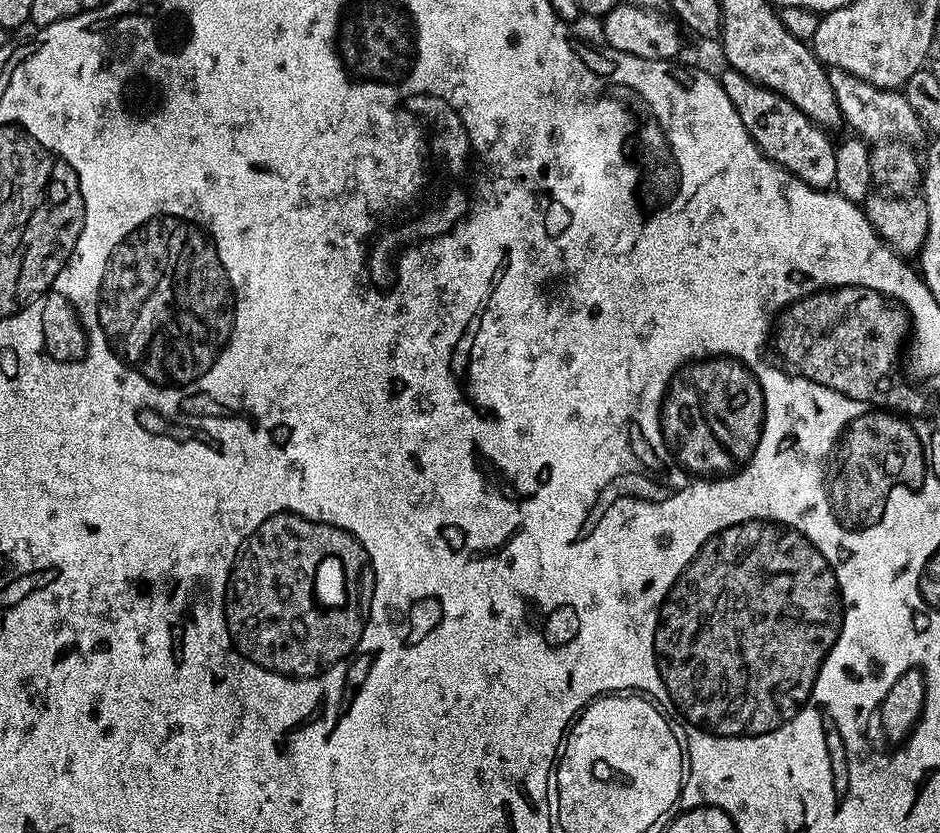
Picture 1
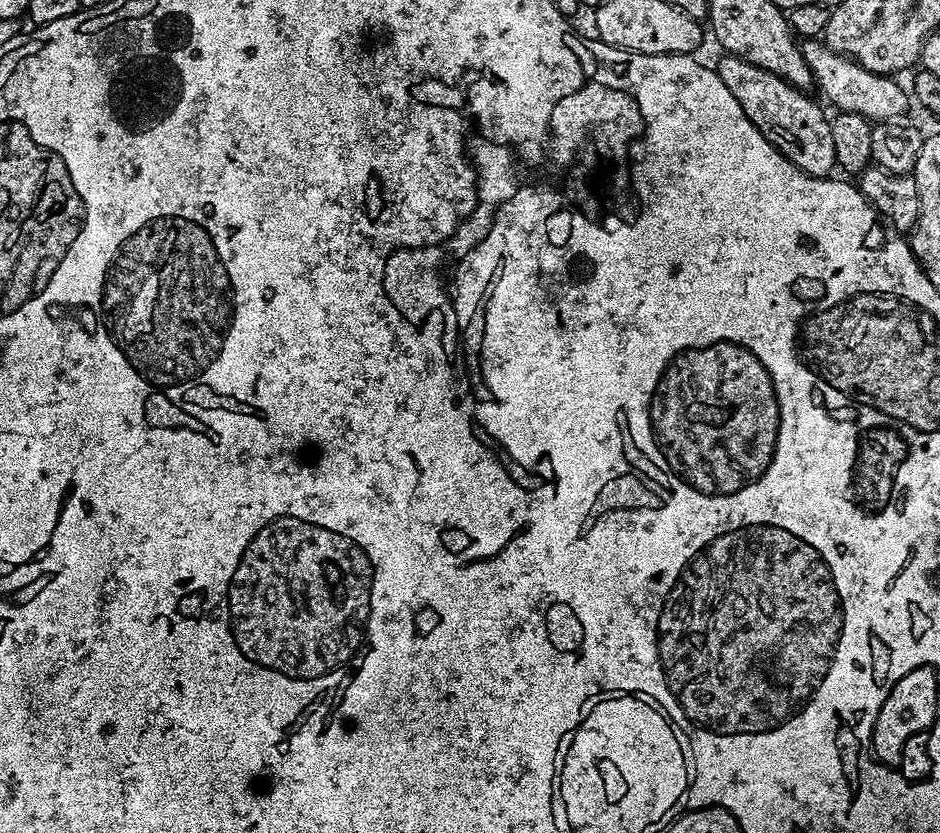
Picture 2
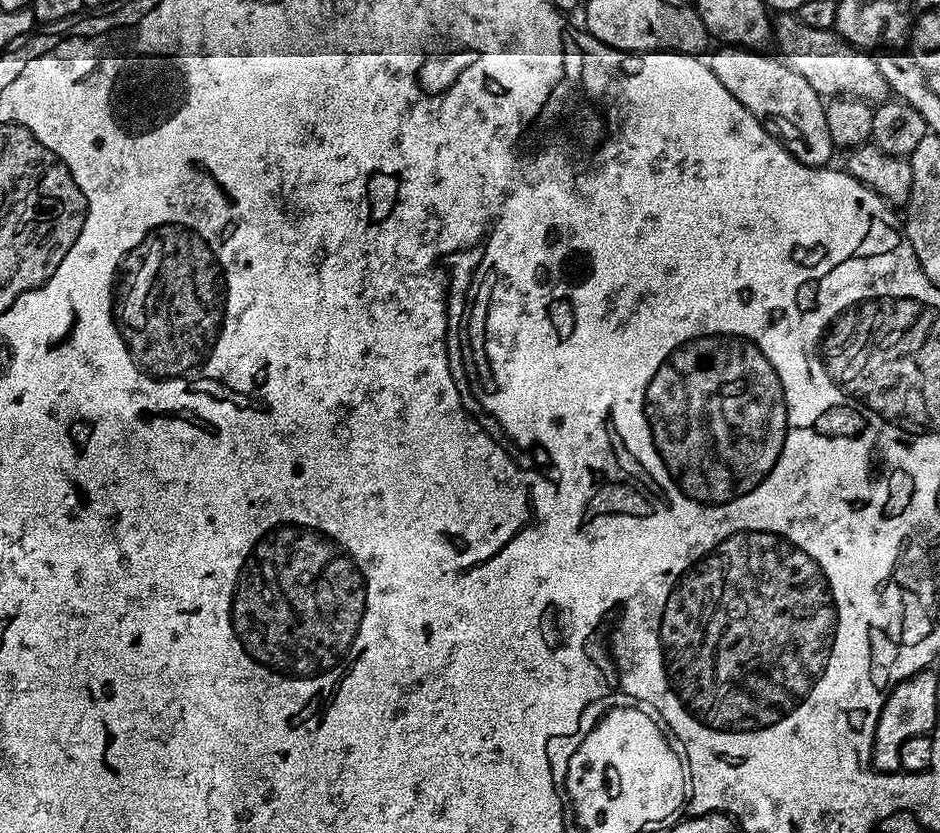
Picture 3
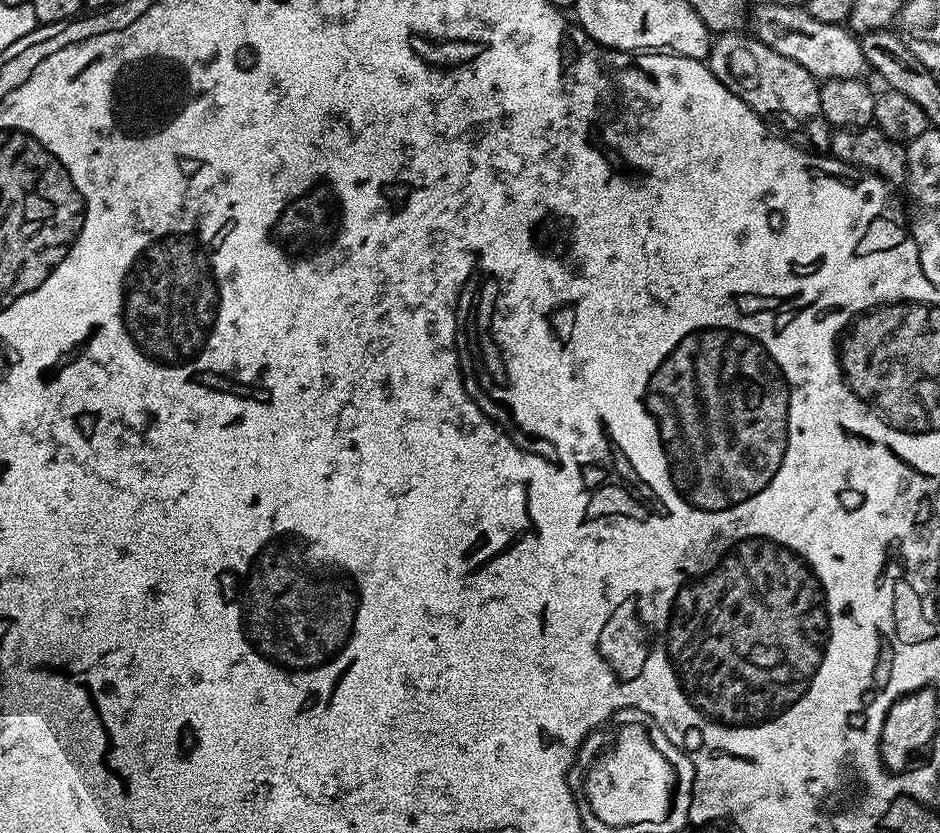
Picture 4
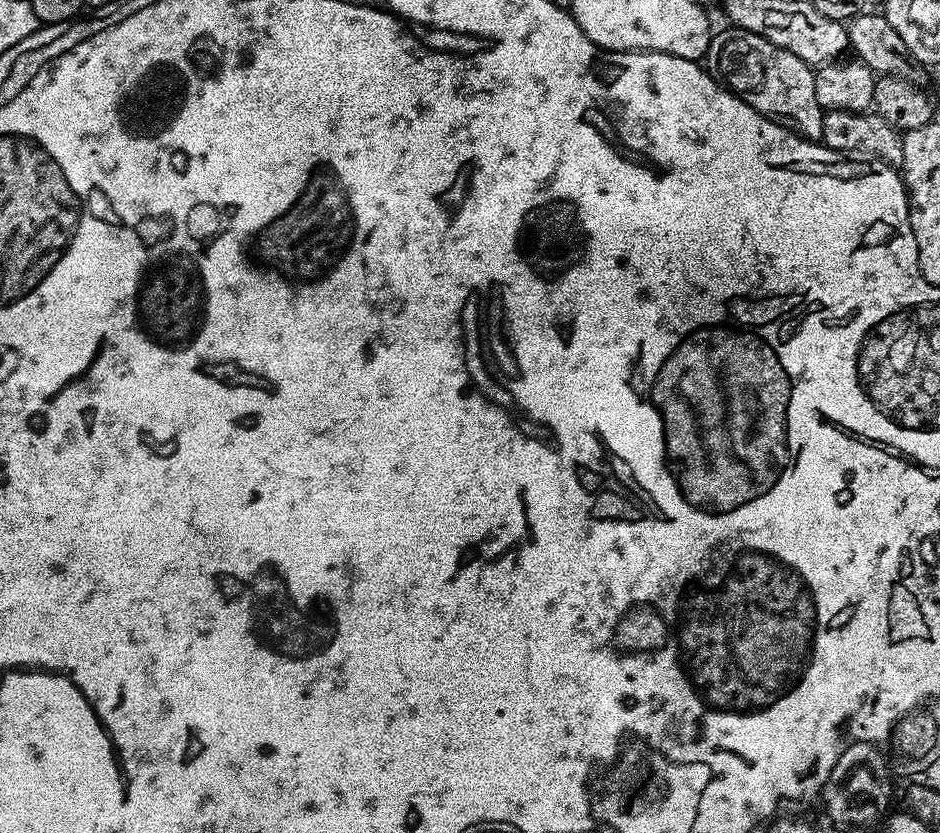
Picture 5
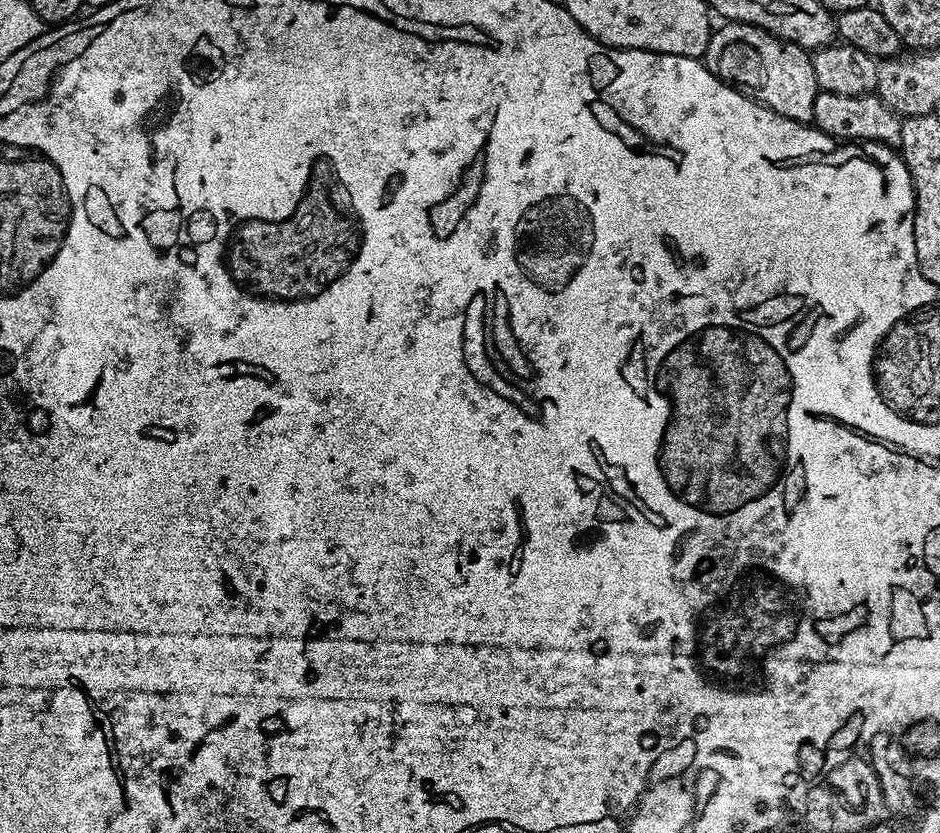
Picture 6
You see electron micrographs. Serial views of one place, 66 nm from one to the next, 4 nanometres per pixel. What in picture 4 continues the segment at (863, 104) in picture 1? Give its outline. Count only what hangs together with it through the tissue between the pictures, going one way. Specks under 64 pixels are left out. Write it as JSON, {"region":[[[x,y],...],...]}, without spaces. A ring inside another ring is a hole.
{"region":[[[760,4],[756,8],[755,5],[750,12],[750,32],[766,46],[778,50],[778,54],[798,62],[798,66],[805,68],[820,82],[838,78],[854,80],[863,77],[868,68],[859,39],[844,24],[818,22],[804,6]]]}

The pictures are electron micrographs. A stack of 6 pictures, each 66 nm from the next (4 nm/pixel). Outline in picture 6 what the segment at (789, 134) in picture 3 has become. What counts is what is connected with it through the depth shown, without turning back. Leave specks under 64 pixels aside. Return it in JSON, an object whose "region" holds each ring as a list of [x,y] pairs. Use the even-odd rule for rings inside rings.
{"region":[[[724,22],[721,28],[711,33],[708,37],[708,45],[702,57],[702,63],[708,67],[710,74],[714,74],[726,84],[740,89],[745,96],[765,104],[770,110],[790,118],[794,122],[809,123],[814,114],[814,98],[818,91],[814,78],[814,66],[809,49],[799,48],[785,40],[779,40],[777,36],[771,36],[766,30],[762,30],[753,24],[734,24]]]}

